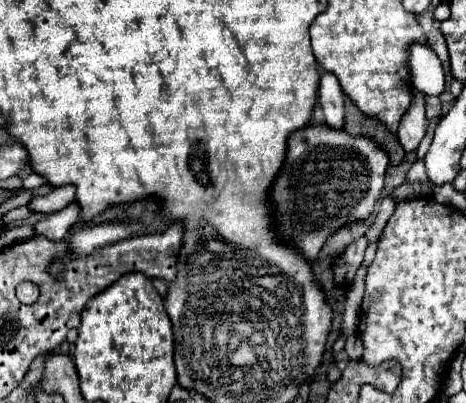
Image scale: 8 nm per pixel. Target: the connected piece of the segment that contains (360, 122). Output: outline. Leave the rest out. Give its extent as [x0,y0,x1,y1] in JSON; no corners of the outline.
[345,97,405,165]

